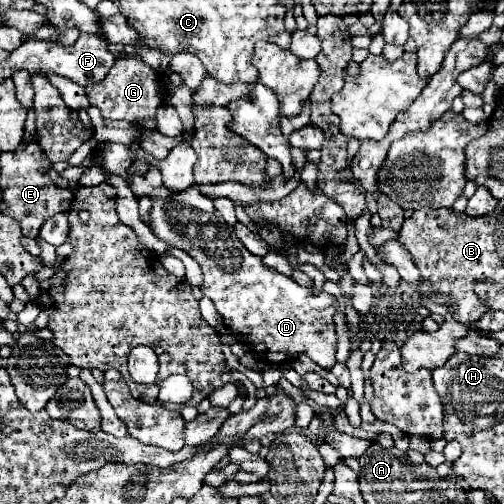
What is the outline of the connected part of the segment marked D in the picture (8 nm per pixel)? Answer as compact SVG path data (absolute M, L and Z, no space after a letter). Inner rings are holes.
M155 166L145 176L131 176L129 182L135 196L151 196L153 200L149 212L153 234L193 256L205 276L201 292L213 300L225 328L239 334L243 342L253 344L251 352L259 362L281 364L307 354L323 370L335 366L335 296L327 292L315 294L311 288L299 286L293 278L267 268L259 256L249 254L235 236L233 226L225 224L217 212L203 212L211 204L207 206L205 196L195 190L197 186L169 196L169 190L161 182L161 172Z

